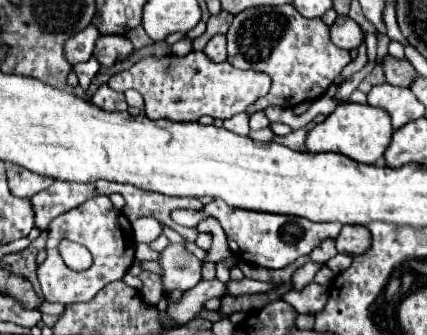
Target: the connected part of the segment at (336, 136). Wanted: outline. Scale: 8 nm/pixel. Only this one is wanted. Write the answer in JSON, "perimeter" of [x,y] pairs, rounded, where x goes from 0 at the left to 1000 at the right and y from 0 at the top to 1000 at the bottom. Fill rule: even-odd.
{"perimeter":[[[801,307],[787,319],[782,337],[773,337],[754,367],[745,367],[735,385],[717,403],[717,451],[721,457],[796,457],[810,469],[824,469],[838,487],[876,493],[895,475],[904,439],[913,433],[923,385],[909,373],[909,337],[890,337],[890,325],[871,325],[867,313],[834,313],[834,307]]]}

